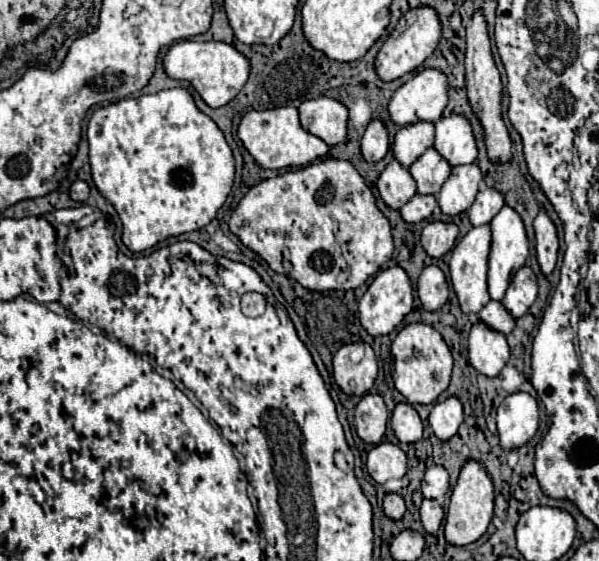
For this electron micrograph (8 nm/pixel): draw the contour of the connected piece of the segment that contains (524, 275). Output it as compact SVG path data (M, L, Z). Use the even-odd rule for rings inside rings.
M522 266L514 274L514 278L512 278L512 282L510 282L508 290L506 290L506 296L504 296L502 304L510 310L510 314L514 318L520 318L522 314L528 312L528 308L536 300L536 294L538 294L536 274L532 272L530 266Z

